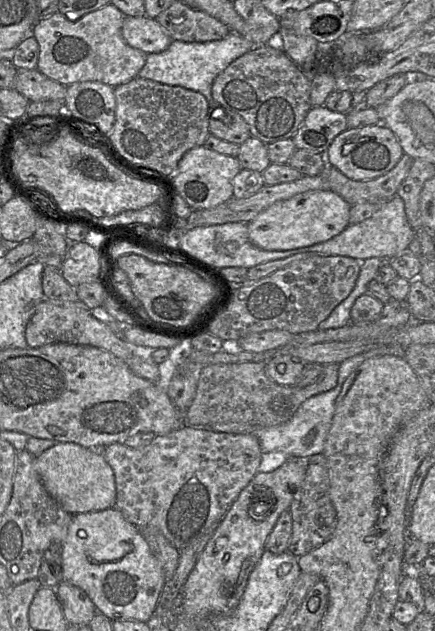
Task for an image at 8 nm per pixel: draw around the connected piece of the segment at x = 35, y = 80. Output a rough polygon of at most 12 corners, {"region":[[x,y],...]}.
{"region":[[17,68],[16,90],[29,102],[64,101],[66,88],[36,68]]}

